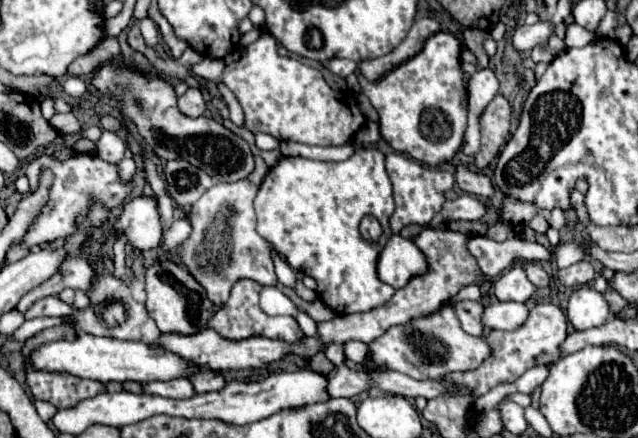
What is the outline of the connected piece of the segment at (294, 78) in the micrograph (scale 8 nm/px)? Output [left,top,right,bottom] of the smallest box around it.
[222,31,366,147]

